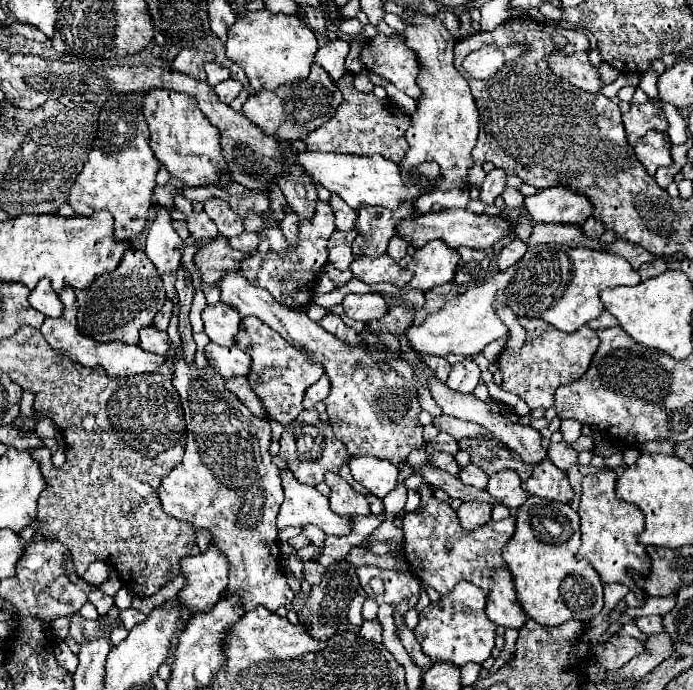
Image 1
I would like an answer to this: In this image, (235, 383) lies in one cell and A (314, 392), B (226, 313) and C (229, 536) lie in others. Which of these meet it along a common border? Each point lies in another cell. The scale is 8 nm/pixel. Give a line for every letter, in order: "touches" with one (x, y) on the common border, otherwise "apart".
A: apart
B: apart
C: touches (243, 402)

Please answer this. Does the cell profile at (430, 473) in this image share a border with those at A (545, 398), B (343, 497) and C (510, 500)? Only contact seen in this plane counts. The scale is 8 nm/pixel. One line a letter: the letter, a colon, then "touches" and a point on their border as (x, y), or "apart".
A: apart
B: apart
C: touches (490, 495)

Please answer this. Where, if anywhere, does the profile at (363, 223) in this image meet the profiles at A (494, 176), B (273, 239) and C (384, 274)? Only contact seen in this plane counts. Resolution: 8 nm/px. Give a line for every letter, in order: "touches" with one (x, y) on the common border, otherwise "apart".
A: apart
B: apart
C: touches (370, 256)

